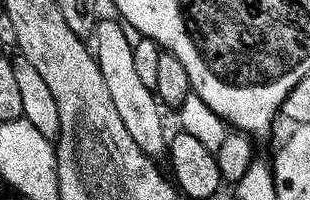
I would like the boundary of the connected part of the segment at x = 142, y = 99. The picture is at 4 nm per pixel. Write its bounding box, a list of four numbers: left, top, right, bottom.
[95,18,168,158]

